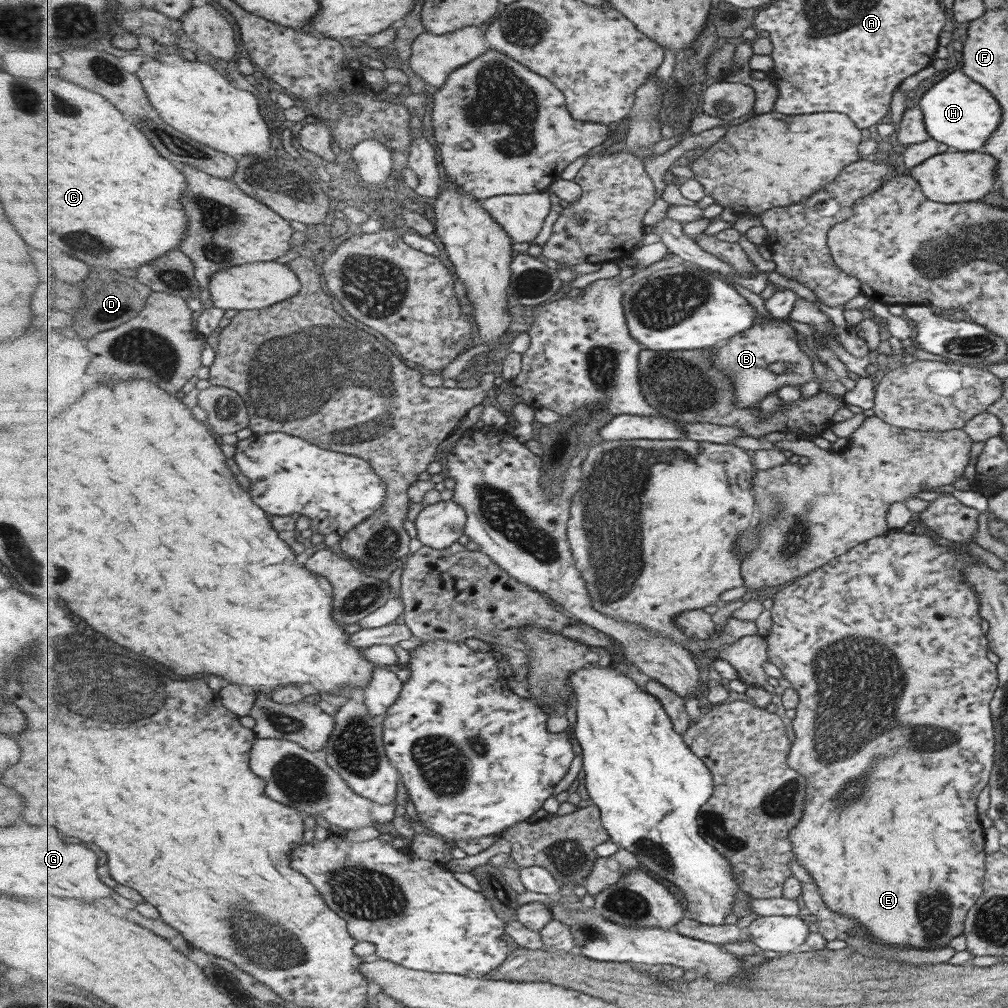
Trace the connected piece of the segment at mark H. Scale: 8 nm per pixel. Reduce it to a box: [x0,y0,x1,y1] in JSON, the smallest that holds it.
[918,72,1000,152]

